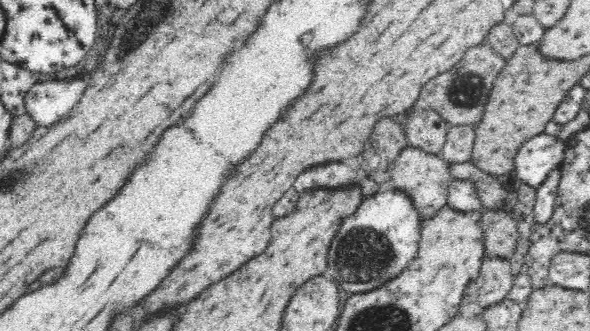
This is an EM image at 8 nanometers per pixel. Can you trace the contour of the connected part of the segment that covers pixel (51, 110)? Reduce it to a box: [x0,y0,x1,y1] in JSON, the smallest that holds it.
[25,76,86,126]

